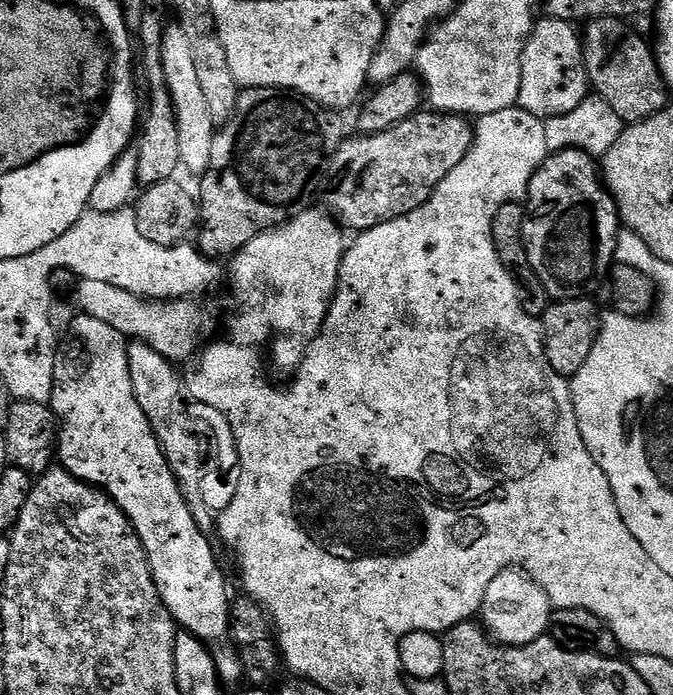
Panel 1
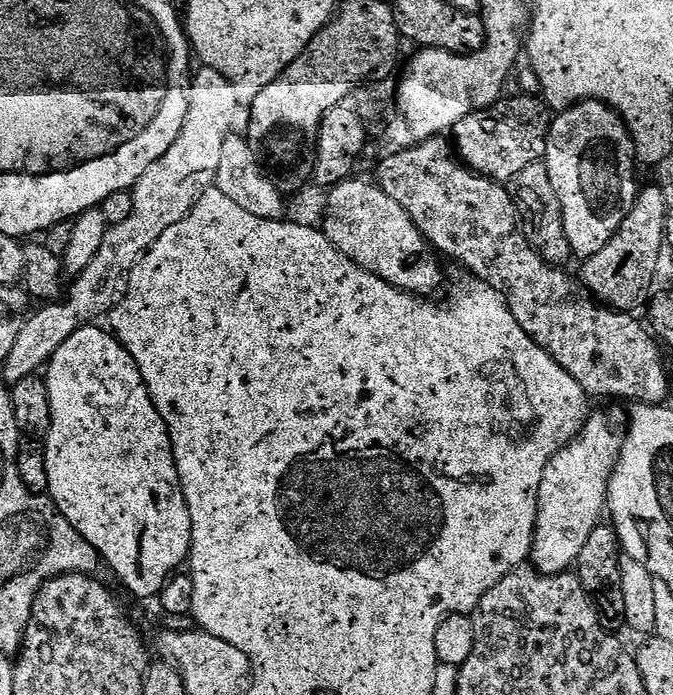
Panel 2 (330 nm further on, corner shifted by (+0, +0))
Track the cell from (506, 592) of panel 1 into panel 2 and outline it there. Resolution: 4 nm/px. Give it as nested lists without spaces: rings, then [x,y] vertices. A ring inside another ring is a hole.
[[[612,408],[609,412],[593,411],[589,415],[584,429],[571,440],[566,447],[555,452],[552,460],[542,474],[542,482],[538,490],[538,514],[536,529],[532,539],[531,567],[542,574],[553,576],[559,572],[569,571],[575,565],[578,554],[582,554],[582,546],[590,539],[590,534],[601,523],[600,515],[605,515],[608,502],[608,482],[616,470],[616,461],[620,458],[620,448],[626,435],[626,412],[620,408]]]

